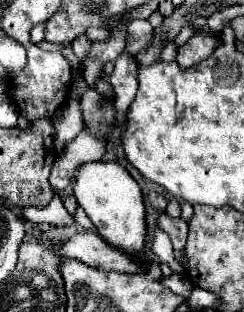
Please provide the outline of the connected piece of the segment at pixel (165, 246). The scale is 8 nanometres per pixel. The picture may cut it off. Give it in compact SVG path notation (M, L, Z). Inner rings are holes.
M156 229L156 235L154 235L154 241L152 241L152 251L160 257L162 263L166 263L172 273L182 273L182 265L180 261L174 257L174 251L172 251L172 243L170 243L170 237L162 231L162 229Z

